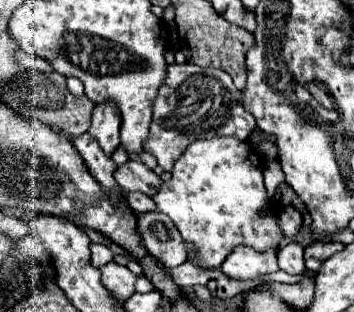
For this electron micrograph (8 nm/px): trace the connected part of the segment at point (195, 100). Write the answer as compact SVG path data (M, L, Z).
M168 64L166 78L158 88L152 102L152 122L150 134L144 142L144 150L154 154L158 166L170 172L174 160L184 152L186 144L206 136L232 136L246 140L256 130L254 118L242 108L240 90L234 86L230 76L222 70L198 68L196 64Z

